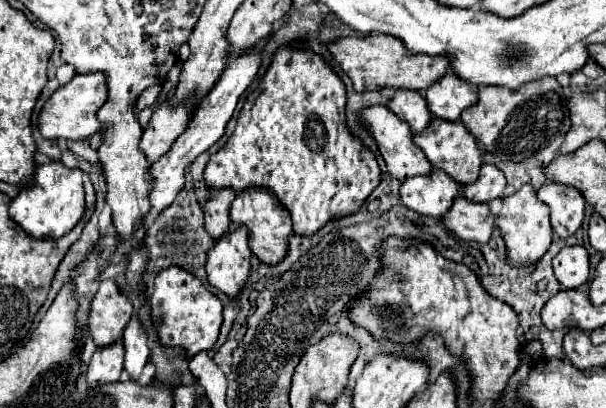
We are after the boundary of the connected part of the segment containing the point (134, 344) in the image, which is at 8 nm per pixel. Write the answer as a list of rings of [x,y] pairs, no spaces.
[[[132,317],[130,323],[126,325],[122,345],[124,345],[124,371],[128,373],[130,379],[138,381],[140,373],[148,361],[150,349],[146,343],[146,335],[136,317]]]

